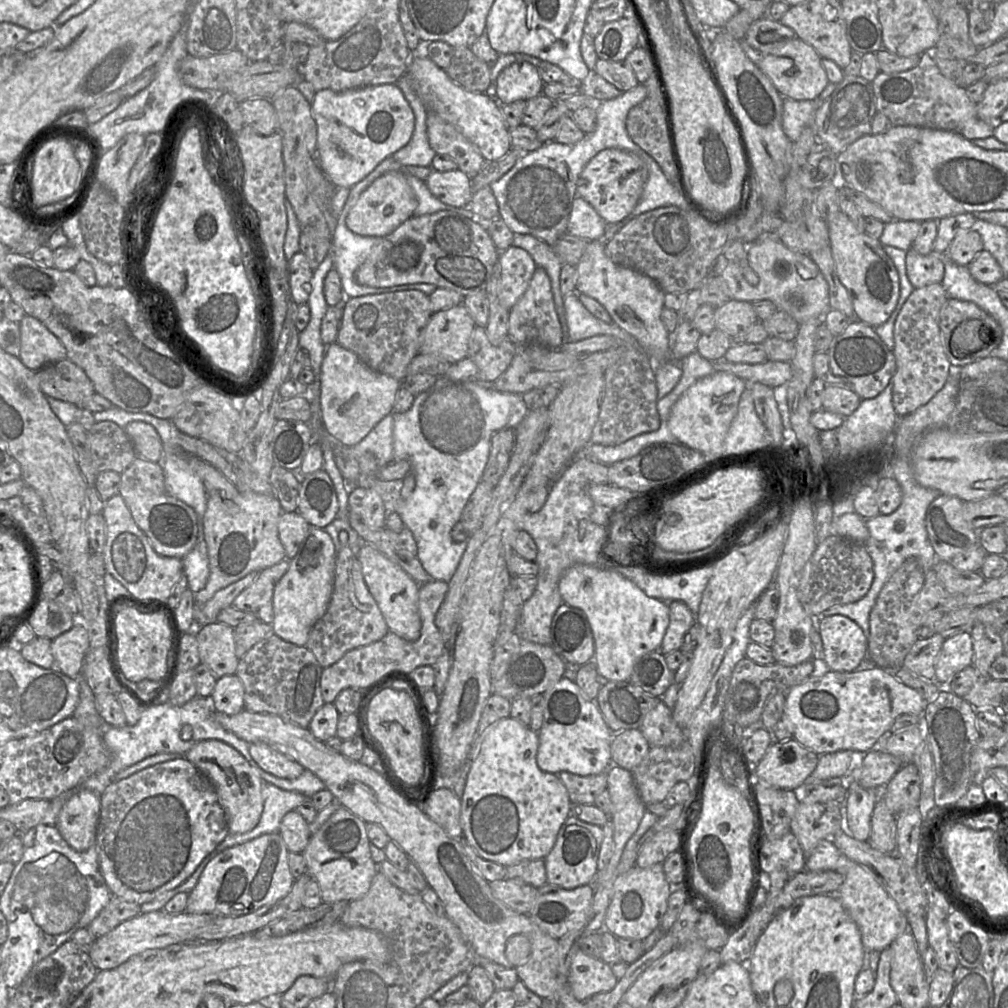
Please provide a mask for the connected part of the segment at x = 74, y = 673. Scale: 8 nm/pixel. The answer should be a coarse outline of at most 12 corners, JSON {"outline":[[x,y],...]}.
{"outline":[[74,625],[51,643],[54,668],[82,676],[90,634]]}

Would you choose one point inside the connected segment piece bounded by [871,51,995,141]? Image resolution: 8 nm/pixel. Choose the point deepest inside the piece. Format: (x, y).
(923, 97)

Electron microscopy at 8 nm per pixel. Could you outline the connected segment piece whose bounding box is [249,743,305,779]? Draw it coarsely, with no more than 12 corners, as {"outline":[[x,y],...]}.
{"outline":[[250,743],[258,767],[279,778],[295,779],[305,770],[264,743]]}

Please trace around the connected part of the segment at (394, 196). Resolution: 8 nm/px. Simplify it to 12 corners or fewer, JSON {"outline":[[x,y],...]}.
{"outline":[[404,174],[374,180],[345,216],[361,236],[384,237],[414,215]]}

